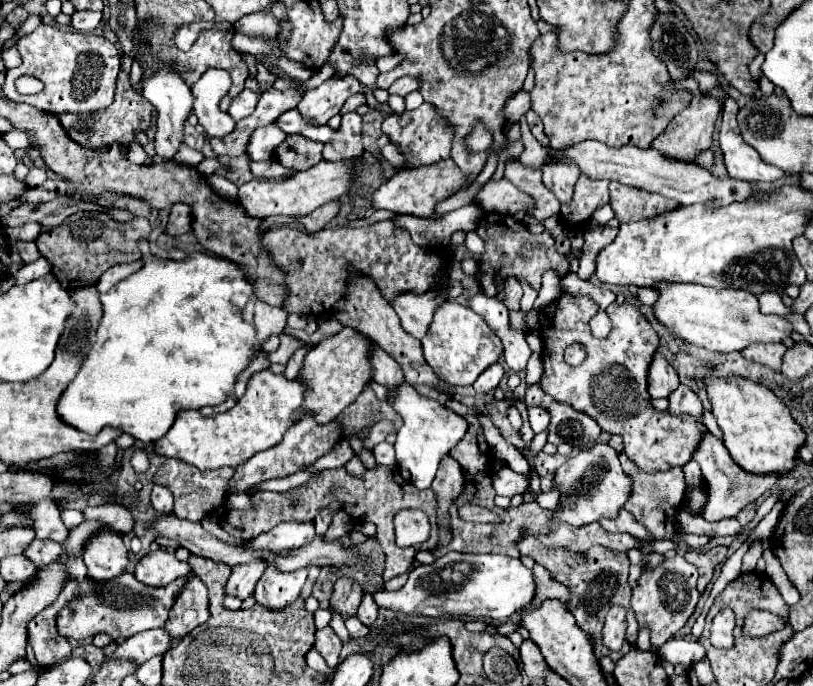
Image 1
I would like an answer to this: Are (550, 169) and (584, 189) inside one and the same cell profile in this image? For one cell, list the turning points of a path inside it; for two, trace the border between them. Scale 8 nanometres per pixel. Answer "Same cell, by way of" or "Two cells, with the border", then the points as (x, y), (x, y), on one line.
Two cells, with the border (562, 205), (568, 204), (573, 199), (575, 184), (577, 183), (579, 176), (582, 175)

